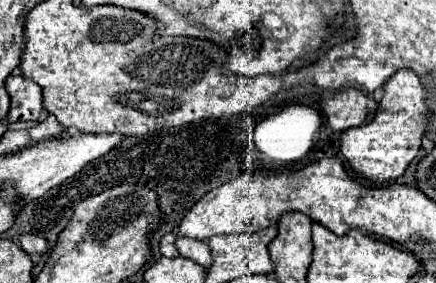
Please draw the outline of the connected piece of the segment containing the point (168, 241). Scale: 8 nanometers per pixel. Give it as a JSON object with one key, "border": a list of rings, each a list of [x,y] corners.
{"border":[[[167,233],[167,235],[161,237],[159,249],[161,249],[161,253],[163,253],[165,257],[177,257],[177,255],[179,255],[179,251],[175,249],[175,239],[177,239],[175,233]]]}

